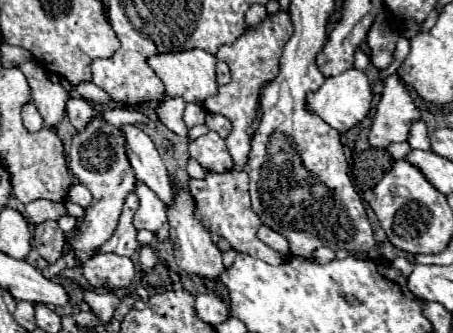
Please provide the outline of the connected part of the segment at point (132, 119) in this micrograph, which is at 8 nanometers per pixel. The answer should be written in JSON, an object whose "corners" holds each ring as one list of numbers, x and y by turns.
{"corners":[[122,107,110,109,106,113,100,113,108,123,112,125,140,125,140,123,150,123,150,119,144,113,136,113,136,111,128,111]]}

